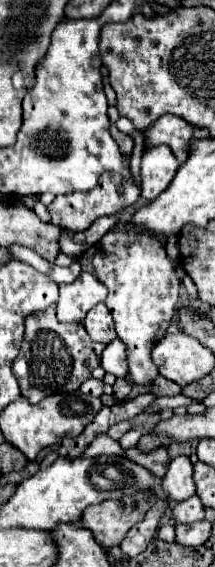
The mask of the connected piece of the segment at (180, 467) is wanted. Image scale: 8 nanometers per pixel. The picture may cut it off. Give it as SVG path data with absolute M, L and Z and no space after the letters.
M187 456L173 458L169 464L169 470L163 478L163 490L171 500L183 502L195 494L195 482L193 482L193 464Z

